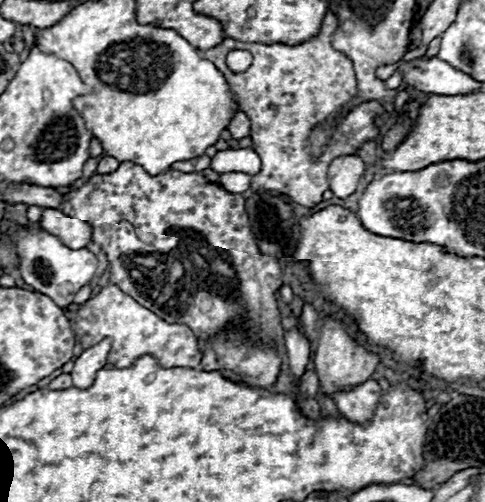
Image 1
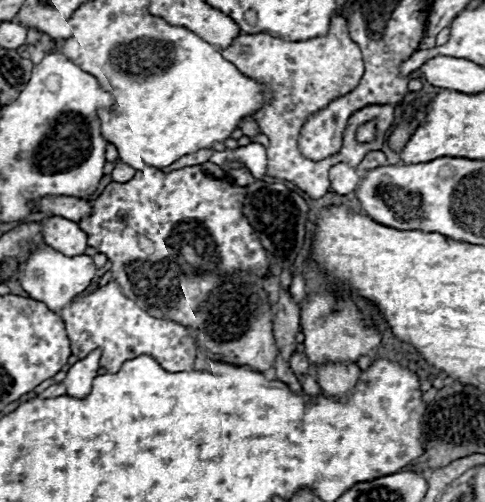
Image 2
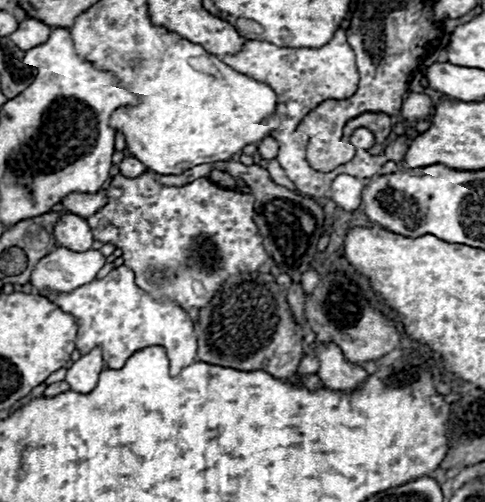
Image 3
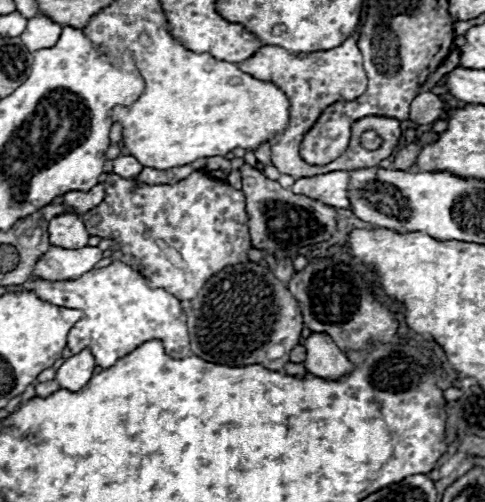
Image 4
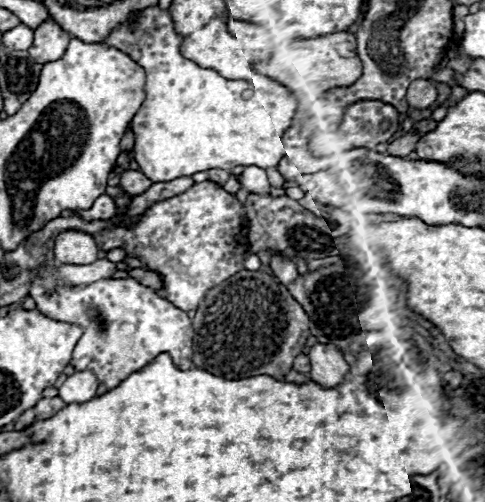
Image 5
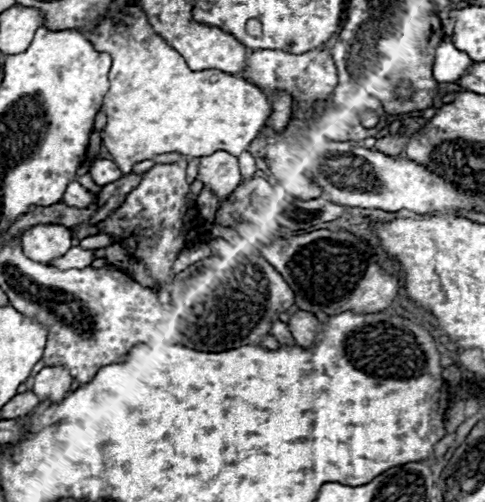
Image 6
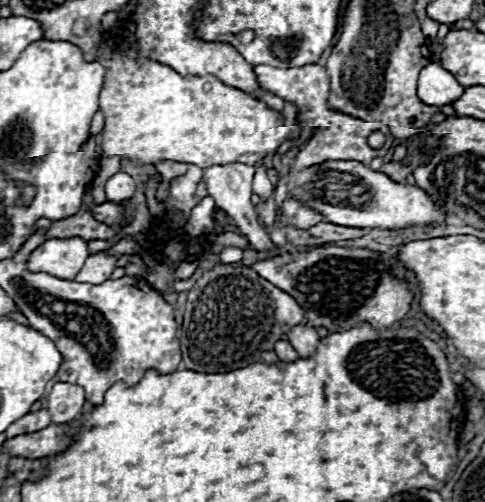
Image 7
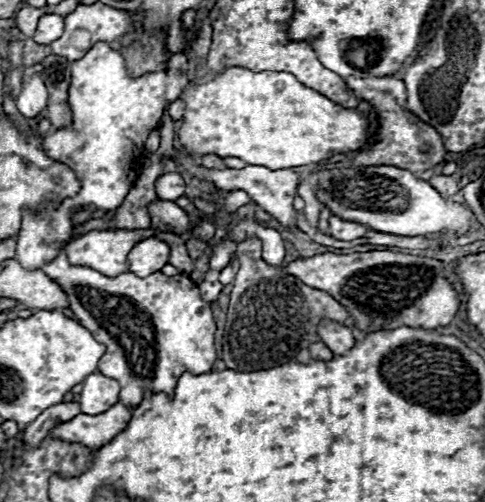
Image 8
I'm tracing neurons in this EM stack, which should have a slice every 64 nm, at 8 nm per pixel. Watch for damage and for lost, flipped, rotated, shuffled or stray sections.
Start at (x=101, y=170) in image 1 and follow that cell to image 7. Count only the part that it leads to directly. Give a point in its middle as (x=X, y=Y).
(x=121, y=188)

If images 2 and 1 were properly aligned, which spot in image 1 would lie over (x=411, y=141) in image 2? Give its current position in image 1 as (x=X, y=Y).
(x=406, y=147)

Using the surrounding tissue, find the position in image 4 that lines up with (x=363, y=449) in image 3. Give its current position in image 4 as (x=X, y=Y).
(x=355, y=446)

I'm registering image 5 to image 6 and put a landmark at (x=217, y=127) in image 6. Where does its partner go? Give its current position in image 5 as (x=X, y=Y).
(x=251, y=142)

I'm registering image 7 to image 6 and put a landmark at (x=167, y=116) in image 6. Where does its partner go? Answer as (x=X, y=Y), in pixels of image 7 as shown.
(x=159, y=128)

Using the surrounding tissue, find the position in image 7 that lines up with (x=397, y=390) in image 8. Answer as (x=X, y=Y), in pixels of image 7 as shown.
(x=361, y=381)

